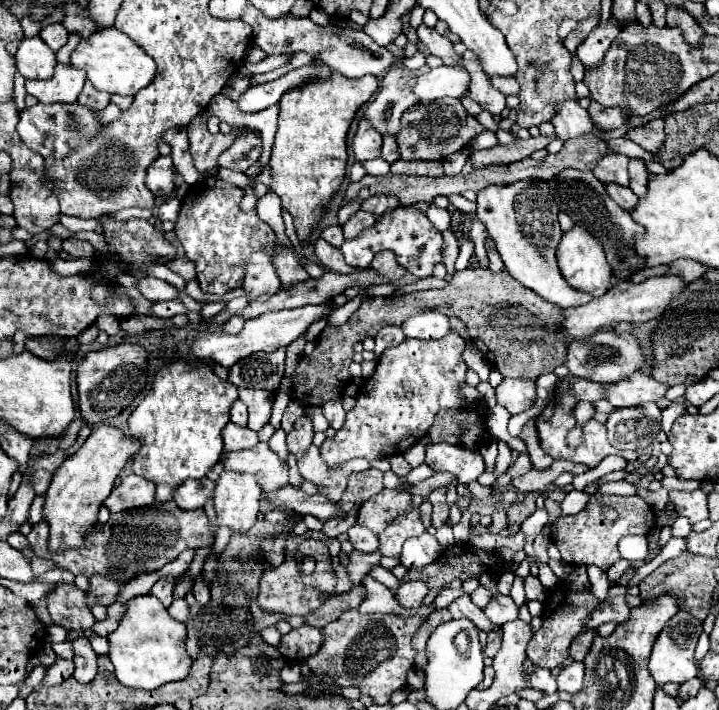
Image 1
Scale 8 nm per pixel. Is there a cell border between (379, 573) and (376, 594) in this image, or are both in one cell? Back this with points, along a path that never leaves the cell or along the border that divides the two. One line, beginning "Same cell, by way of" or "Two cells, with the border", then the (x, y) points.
Two cells, with the border (369, 573), (371, 578), (381, 582), (381, 584), (387, 586), (394, 593)

